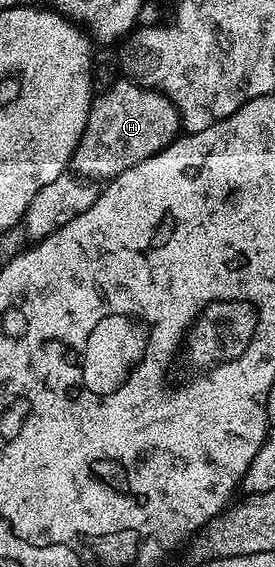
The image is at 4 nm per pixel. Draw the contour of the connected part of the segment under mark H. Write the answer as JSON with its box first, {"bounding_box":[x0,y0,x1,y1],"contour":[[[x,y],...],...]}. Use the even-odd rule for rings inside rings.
{"bounding_box":[71,79,182,183],"contour":[[[119,79],[109,87],[105,93],[97,92],[92,99],[92,106],[86,119],[86,127],[82,131],[82,139],[72,156],[71,172],[77,177],[86,177],[97,183],[107,182],[109,179],[142,163],[142,159],[150,159],[158,151],[162,151],[169,143],[181,136],[182,126],[180,113],[156,89],[148,89],[144,85],[137,85],[131,79]]]}

